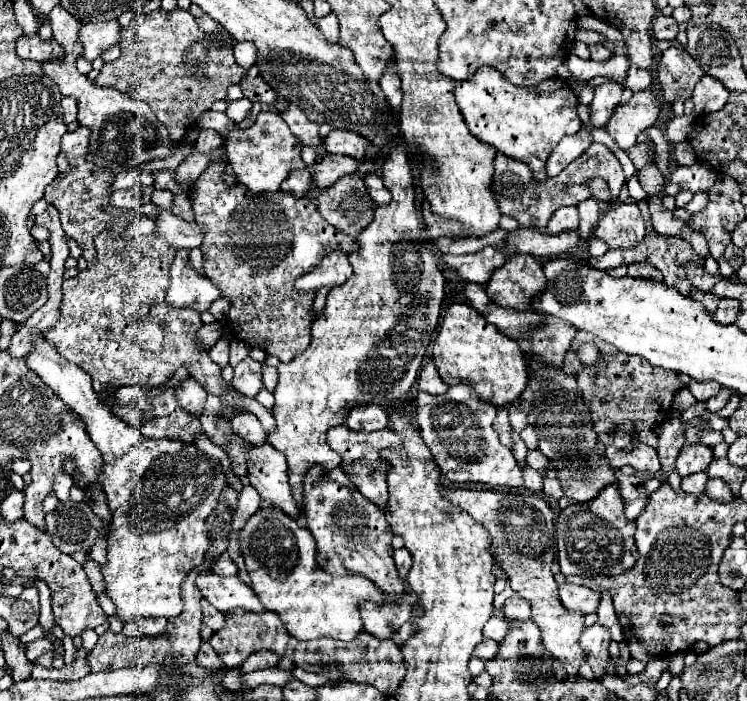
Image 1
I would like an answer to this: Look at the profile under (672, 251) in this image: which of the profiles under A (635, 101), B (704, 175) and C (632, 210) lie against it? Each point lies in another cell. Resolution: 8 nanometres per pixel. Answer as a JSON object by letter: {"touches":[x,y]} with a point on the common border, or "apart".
{"A":"apart","B":"apart","C":{"touches":[637,243]}}

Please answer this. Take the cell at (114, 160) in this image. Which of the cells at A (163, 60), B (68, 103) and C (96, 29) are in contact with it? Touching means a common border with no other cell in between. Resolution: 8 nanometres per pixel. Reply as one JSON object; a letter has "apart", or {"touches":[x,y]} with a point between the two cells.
{"A":{"touches":[139,100]},"B":{"touches":[76,101]},"C":{"touches":[80,40]}}

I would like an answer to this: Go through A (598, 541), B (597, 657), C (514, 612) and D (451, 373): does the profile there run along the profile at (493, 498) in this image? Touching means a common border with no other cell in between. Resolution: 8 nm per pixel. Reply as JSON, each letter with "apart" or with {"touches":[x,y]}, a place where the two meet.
{"A":{"touches":[555,535]},"B":{"touches":[581,645]},"C":{"touches":[528,602]},"D":"apart"}

